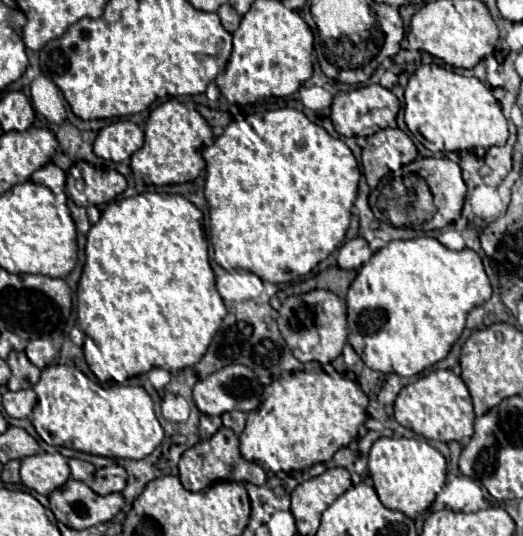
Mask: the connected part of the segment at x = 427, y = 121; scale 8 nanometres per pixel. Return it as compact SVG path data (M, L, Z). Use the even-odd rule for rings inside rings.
M427 64L417 68L417 72L409 78L409 84L405 88L405 124L413 134L421 134L429 146L431 152L459 152L459 150L471 150L475 146L491 148L491 146L503 146L507 142L507 120L501 114L501 108L497 100L493 98L493 92L476 77L461 76L451 70L445 70L439 64Z

